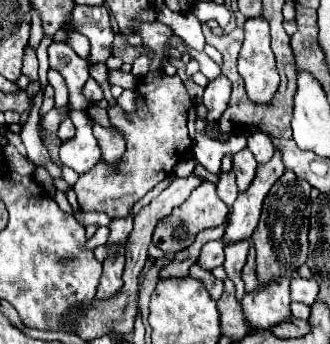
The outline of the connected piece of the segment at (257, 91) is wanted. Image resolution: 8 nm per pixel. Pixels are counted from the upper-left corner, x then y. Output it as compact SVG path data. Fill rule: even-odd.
M263 17L245 21L245 41L237 59L239 75L245 81L247 95L257 105L273 101L279 89L279 75L271 51L269 25Z

